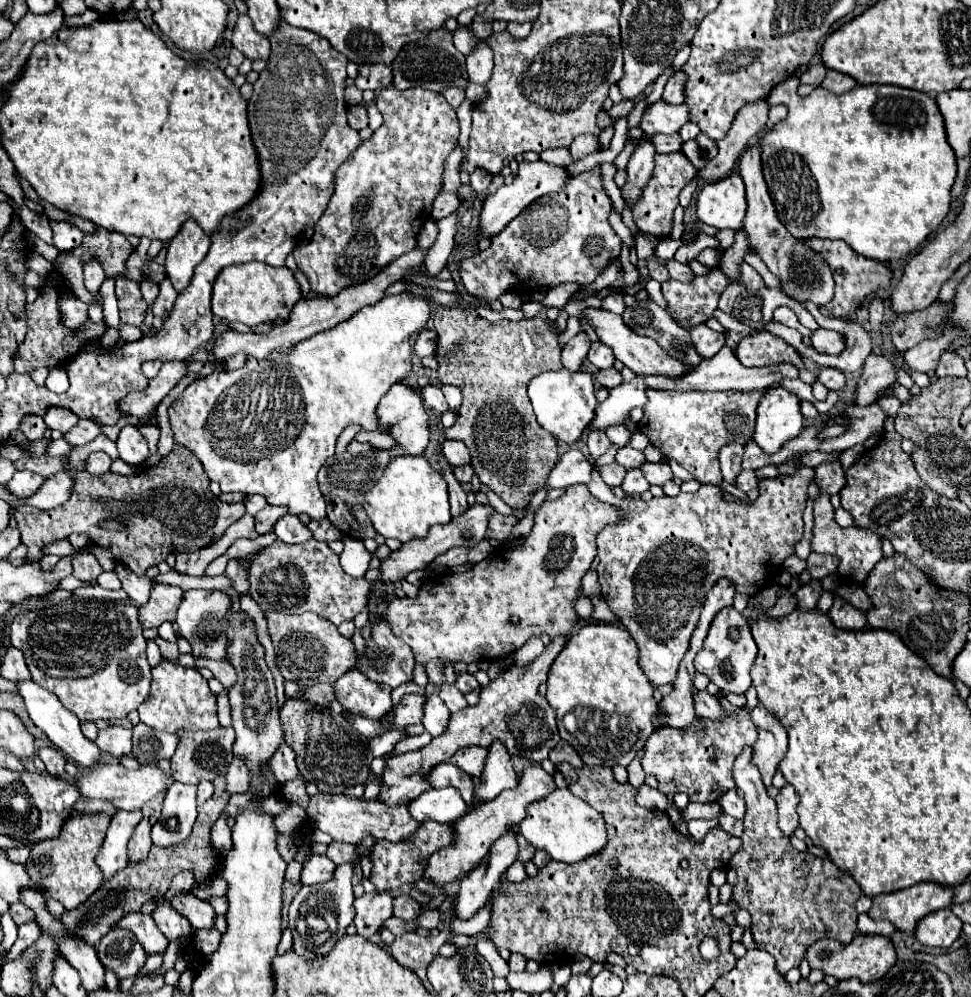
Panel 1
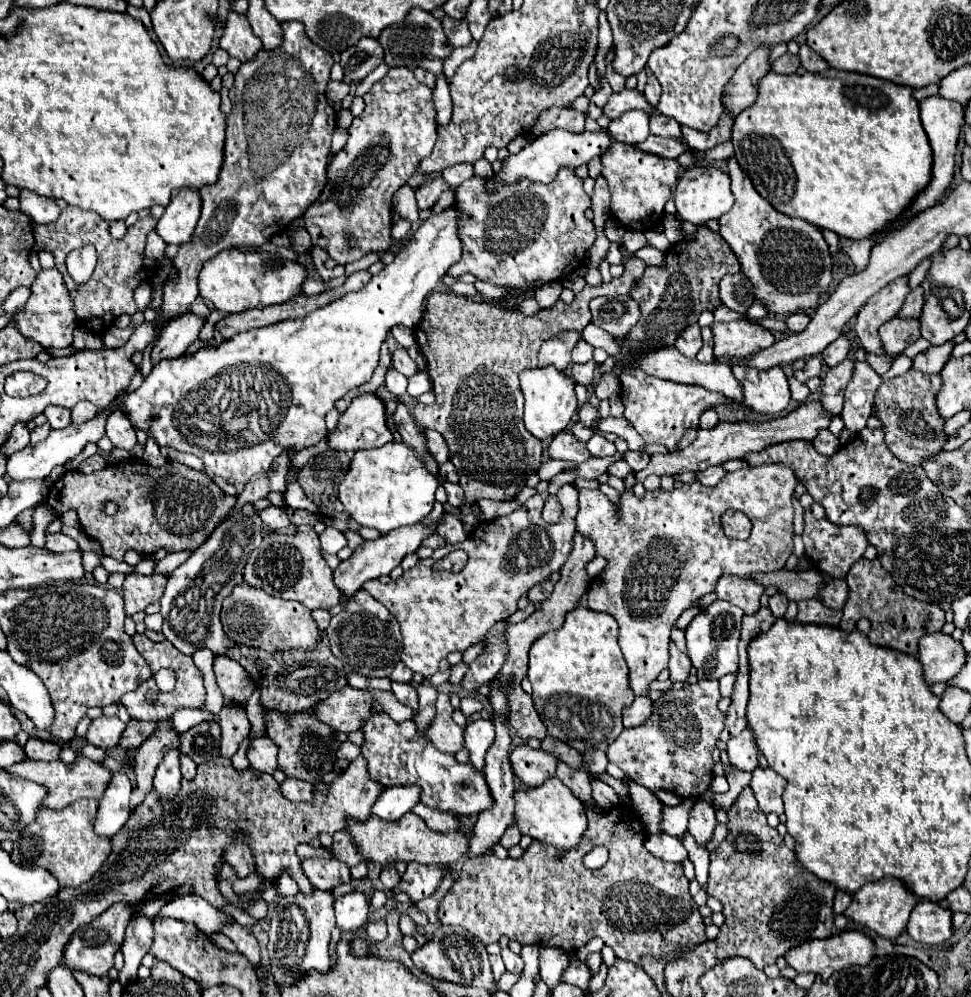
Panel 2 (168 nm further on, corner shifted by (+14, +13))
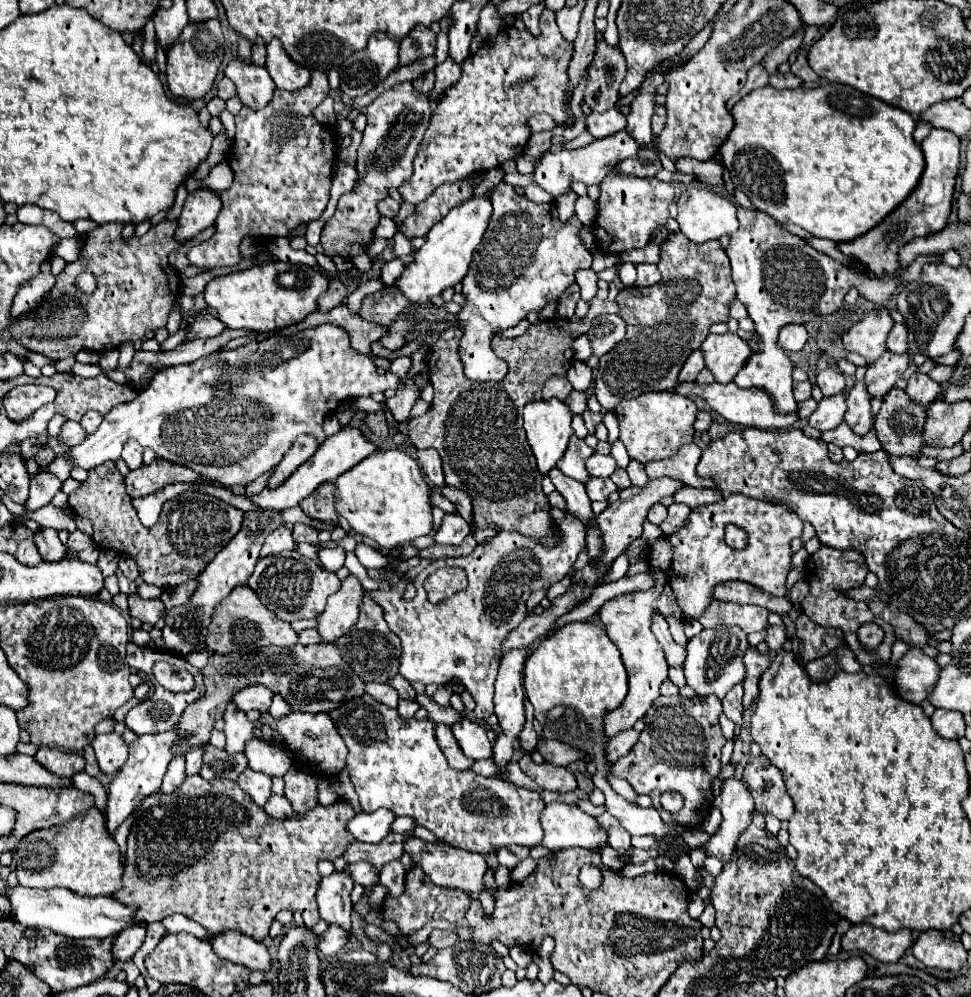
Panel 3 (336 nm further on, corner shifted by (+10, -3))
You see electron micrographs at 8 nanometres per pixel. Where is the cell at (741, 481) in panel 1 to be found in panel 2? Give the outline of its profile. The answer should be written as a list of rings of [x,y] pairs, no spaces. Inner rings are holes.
[[[710,466],[710,468],[702,470],[702,472],[696,472],[696,480],[700,484],[704,484],[704,486],[716,486],[724,478],[724,474],[726,472],[724,472],[722,466]]]

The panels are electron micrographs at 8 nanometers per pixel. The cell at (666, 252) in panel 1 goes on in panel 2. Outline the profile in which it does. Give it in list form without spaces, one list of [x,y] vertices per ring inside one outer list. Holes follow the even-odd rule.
[[[626,230],[622,246],[624,246],[624,250],[626,250],[628,254],[634,254],[634,252],[636,252],[636,250],[640,250],[642,246],[646,246],[644,232],[640,232],[640,230]]]

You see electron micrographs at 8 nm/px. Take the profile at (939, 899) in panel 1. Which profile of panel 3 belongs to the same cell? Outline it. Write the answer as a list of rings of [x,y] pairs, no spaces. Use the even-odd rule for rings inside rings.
[[[854,924],[842,936],[842,950],[866,952],[880,962],[898,962],[900,956],[912,946],[912,930],[886,932],[870,924]]]

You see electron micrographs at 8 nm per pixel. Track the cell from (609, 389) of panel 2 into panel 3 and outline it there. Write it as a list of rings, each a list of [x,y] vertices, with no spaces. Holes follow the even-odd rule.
[[[670,234],[662,242],[662,258],[658,262],[662,280],[648,288],[624,288],[618,294],[620,316],[626,320],[626,344],[618,344],[618,348],[610,350],[600,358],[598,378],[594,380],[594,396],[606,412],[614,412],[616,404],[624,398],[638,398],[644,392],[652,390],[674,390],[678,384],[678,372],[684,360],[700,348],[704,338],[708,336],[708,328],[714,322],[728,322],[728,304],[736,296],[736,288],[732,282],[732,270],[728,256],[718,240],[694,244],[686,240],[682,234]]]

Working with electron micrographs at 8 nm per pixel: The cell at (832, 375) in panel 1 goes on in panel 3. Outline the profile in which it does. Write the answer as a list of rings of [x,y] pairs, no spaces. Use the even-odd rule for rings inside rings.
[[[794,382],[794,398],[796,402],[808,400],[812,396],[812,384],[810,382]]]

